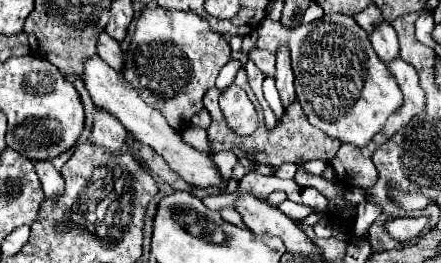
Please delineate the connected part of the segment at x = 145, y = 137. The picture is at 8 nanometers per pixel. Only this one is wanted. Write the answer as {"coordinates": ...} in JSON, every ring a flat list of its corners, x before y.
{"coordinates":[[97,55,87,59,87,65,85,65,85,73,83,73,83,79,85,79,85,87,89,89,93,101,97,107,101,109,107,109,107,113,111,113,113,117,117,117,123,127,143,145,149,145,153,147,167,163,173,171,177,171,187,183,191,185,197,185,197,187,207,187,207,185,217,185,217,187,223,187,221,185,221,179,219,179,219,173,211,161,211,157,207,153,201,153,197,151,195,147,187,145,181,135,171,129,165,121,165,117,153,109,151,105,147,105,139,93,135,93,135,89,131,87,131,83,127,83,123,79,123,75,119,75,117,71,113,71,105,61,101,61]]}

